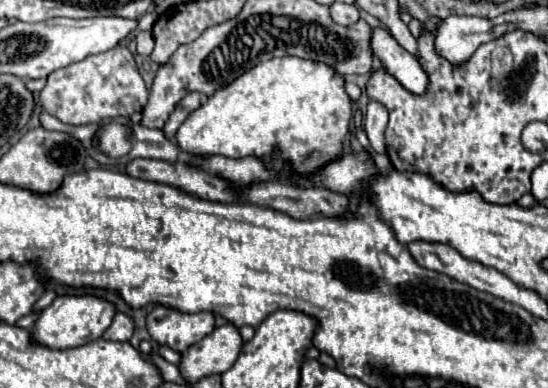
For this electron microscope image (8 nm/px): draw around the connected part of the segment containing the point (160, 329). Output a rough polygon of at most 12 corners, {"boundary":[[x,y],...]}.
{"boundary":[[165,306],[147,314],[155,342],[183,354],[211,334],[211,312]]}

